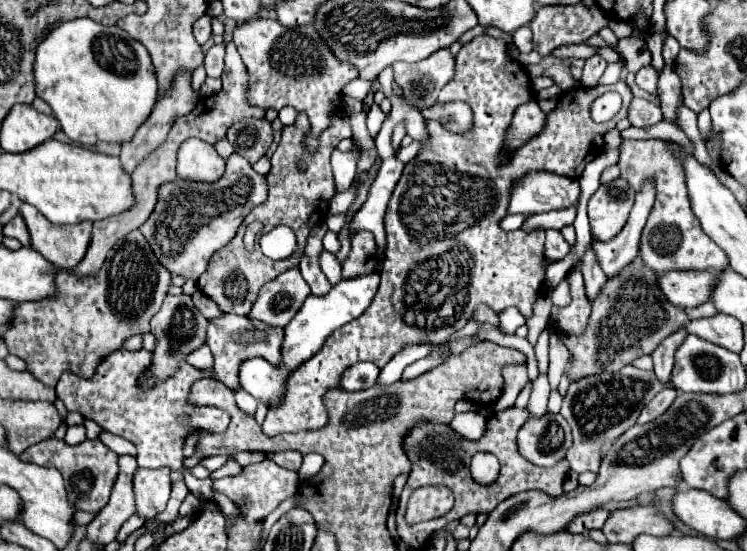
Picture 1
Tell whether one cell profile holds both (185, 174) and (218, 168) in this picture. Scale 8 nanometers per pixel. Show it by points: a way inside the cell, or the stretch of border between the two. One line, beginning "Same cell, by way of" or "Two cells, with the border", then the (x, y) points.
Same cell, by way of (202, 169)

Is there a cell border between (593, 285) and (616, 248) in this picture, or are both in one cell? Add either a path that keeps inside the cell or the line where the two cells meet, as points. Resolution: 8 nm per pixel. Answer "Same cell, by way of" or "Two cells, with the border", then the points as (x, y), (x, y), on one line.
Two cells, with the border (593, 243), (593, 247), (597, 256), (597, 261), (600, 263), (601, 269), (605, 272), (605, 275), (609, 279)

